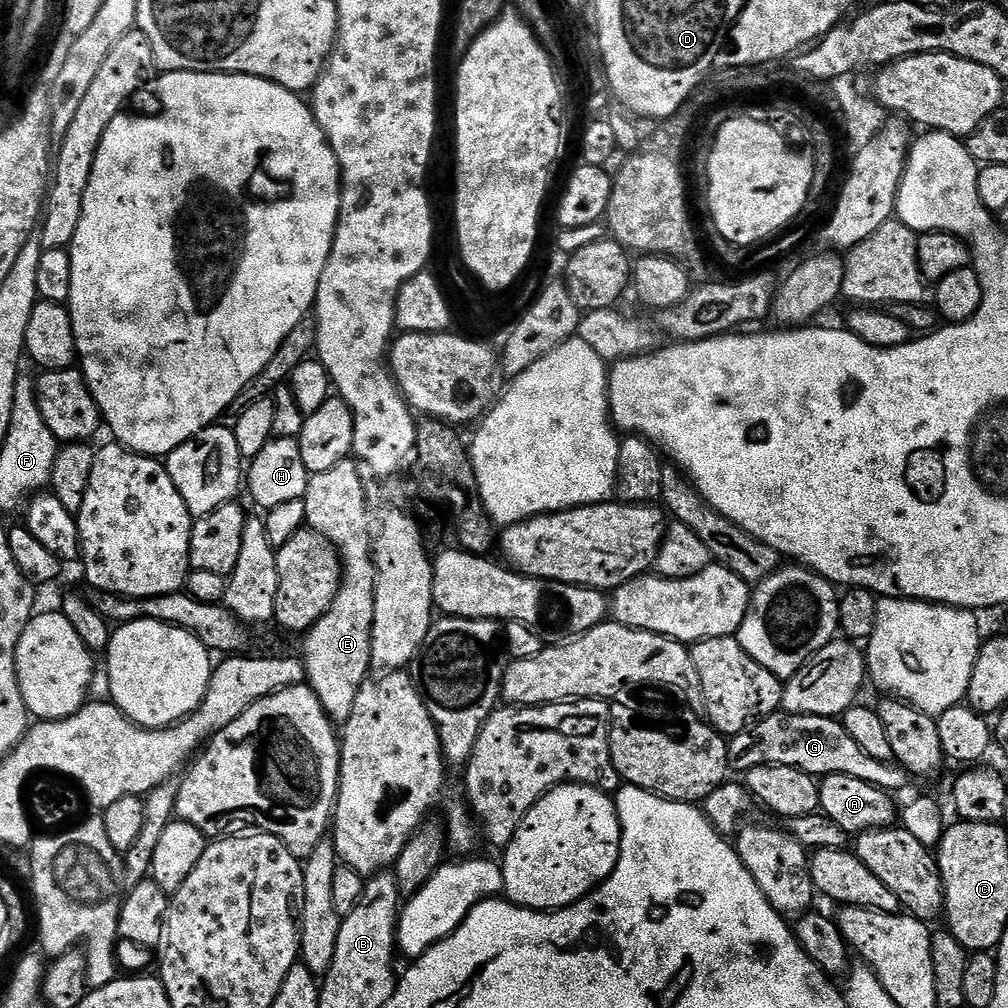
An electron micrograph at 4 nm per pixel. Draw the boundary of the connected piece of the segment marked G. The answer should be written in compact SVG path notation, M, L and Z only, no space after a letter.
M777 710L769 716L748 725L744 731L728 740L728 767L733 773L749 772L754 766L794 766L806 774L823 778L834 774L846 774L850 778L862 778L870 786L878 786L883 792L896 794L910 781L910 773L895 762L878 762L870 758L850 734L843 723L834 716L794 714Z

